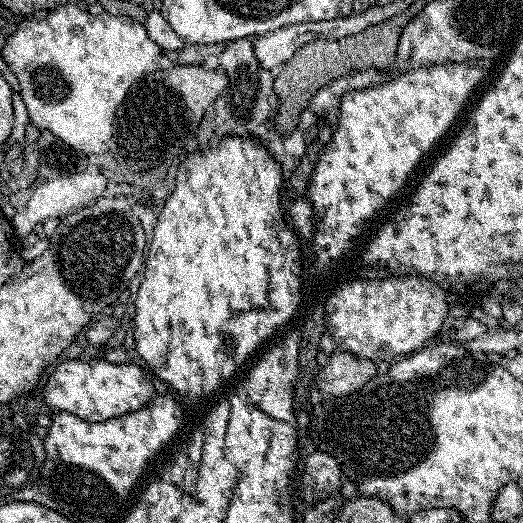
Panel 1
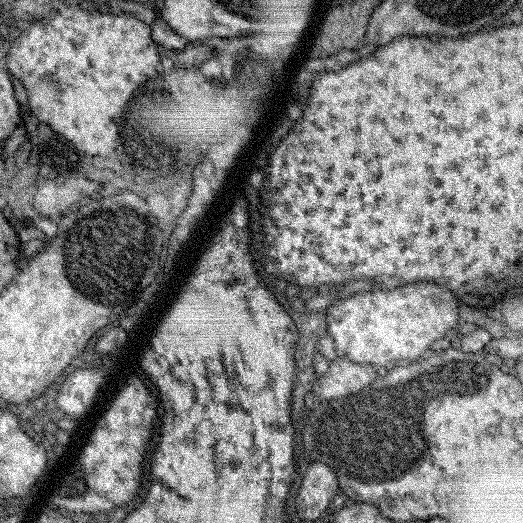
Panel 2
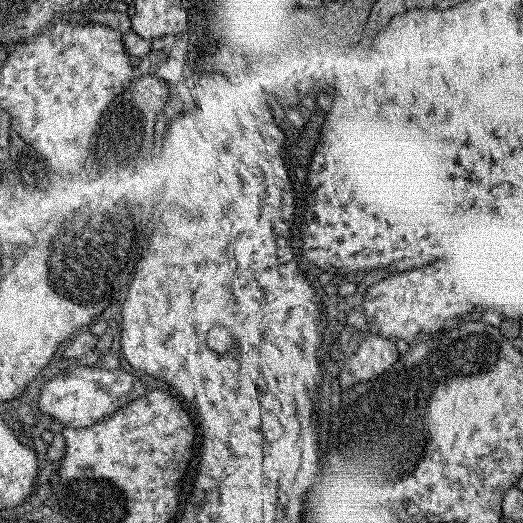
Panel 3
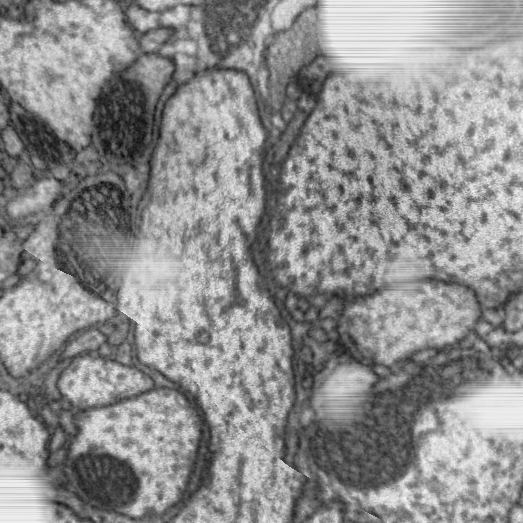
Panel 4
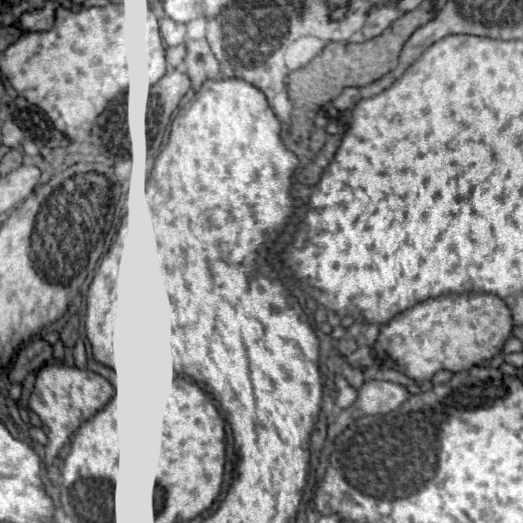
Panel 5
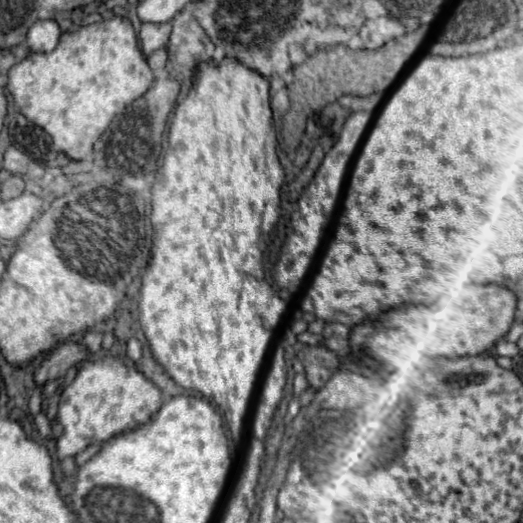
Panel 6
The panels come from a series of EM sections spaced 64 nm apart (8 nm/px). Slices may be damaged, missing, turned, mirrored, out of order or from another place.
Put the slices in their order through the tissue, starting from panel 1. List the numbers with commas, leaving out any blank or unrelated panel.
1, 2, 3, 4, 5, 6

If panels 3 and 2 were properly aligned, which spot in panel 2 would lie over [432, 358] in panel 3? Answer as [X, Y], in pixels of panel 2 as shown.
[415, 381]

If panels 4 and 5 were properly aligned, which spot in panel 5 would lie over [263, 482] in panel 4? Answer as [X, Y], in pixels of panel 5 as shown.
[277, 482]

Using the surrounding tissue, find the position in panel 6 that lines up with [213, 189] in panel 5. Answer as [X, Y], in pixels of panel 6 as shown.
[224, 199]

